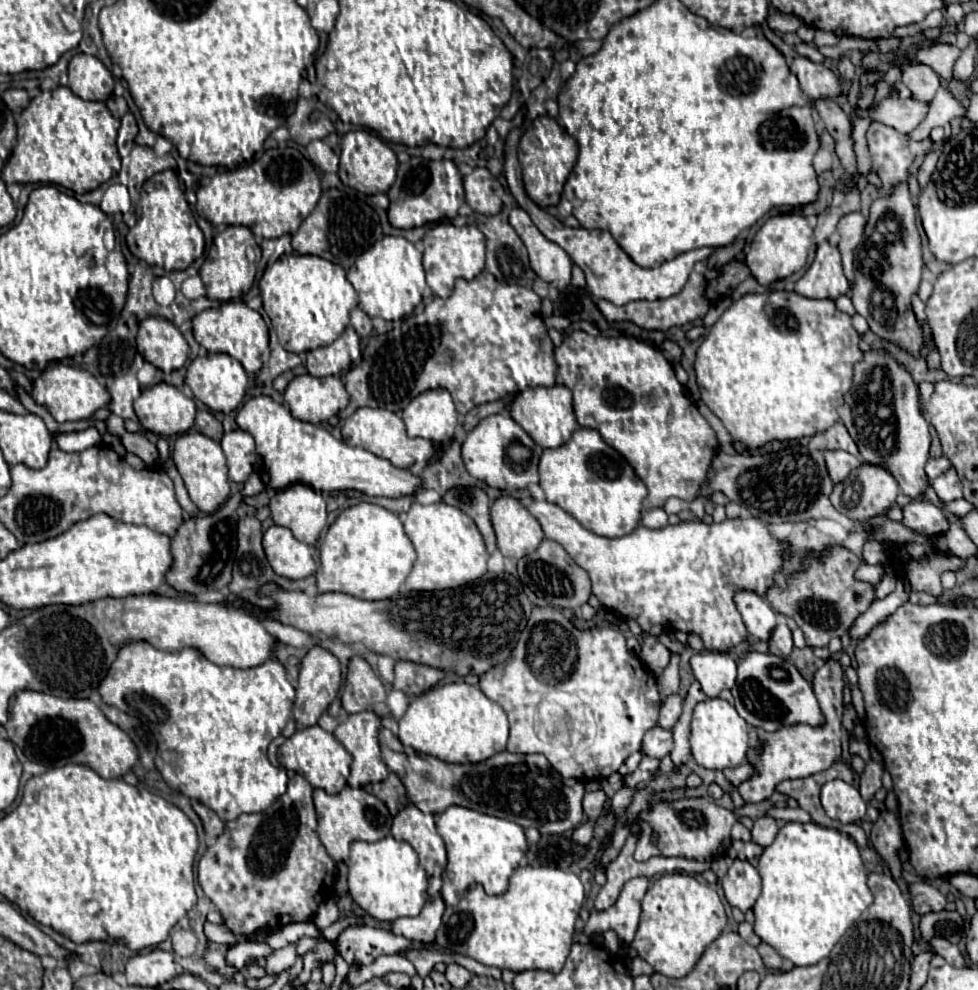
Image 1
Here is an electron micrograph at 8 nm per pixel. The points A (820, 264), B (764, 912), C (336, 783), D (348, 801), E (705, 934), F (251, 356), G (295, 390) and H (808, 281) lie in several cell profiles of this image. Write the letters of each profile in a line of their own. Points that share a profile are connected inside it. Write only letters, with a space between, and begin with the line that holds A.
A H
B
C
D
E
F
G

